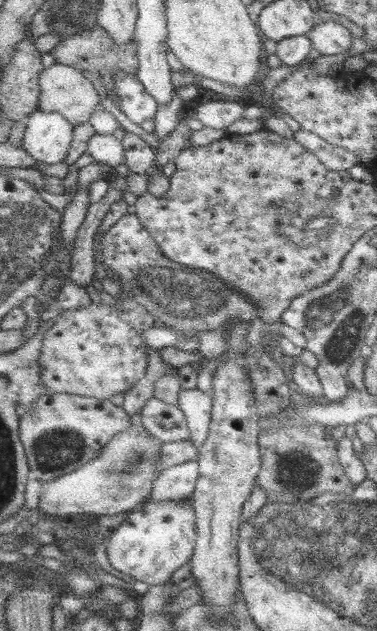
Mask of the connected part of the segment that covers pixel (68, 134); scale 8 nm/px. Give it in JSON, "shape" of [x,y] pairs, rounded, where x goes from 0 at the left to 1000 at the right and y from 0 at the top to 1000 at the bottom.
{"shape":[[[101,171],[72,187],[61,236],[98,255],[125,260],[170,257],[196,227],[196,198],[159,177],[119,177]]]}

